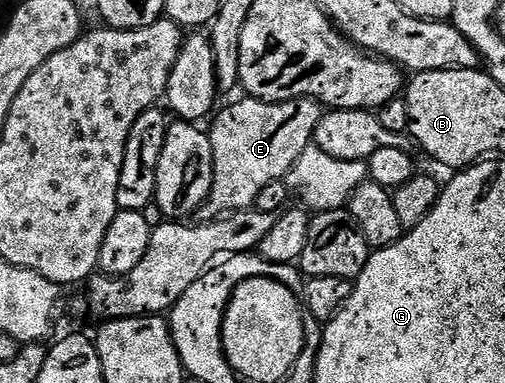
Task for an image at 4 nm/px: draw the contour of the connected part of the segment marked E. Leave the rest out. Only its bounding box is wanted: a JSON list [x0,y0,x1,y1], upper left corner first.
[201,98,325,217]

